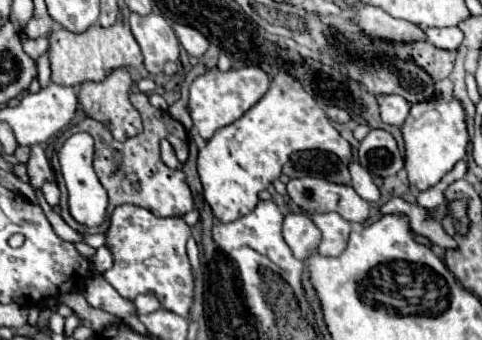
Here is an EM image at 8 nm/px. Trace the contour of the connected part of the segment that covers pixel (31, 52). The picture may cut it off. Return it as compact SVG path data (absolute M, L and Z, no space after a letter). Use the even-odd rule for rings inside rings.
M39 37L39 39L33 39L33 41L27 41L23 43L23 51L33 59L37 61L49 47L49 39L47 37Z

